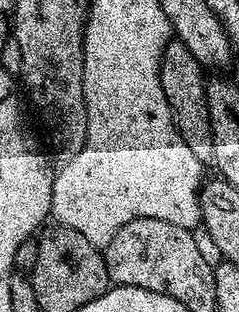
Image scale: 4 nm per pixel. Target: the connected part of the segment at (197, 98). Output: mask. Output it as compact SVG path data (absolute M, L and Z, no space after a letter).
M178 40L168 42L163 59L159 65L159 79L161 88L167 97L167 103L173 116L173 124L189 144L189 149L193 151L193 156L204 164L214 163L213 156L213 132L211 131L211 121L209 120L209 104L207 103L207 84L208 79L203 78L204 67L199 65L197 56L185 48L185 44Z

